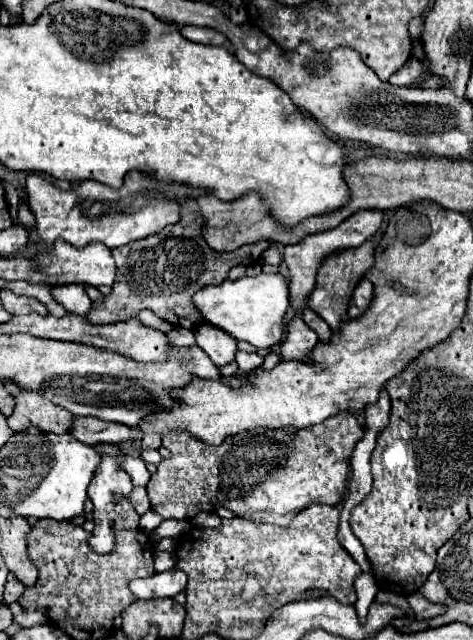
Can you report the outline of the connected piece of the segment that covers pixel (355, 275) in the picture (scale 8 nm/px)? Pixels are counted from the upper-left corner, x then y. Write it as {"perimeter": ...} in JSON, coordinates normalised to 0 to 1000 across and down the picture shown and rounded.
{"perimeter":[[[767,378],[755,388],[712,391],[704,397],[696,397],[691,406],[683,406],[674,428],[670,428],[666,450],[649,463],[649,478],[662,488],[670,488],[704,513],[704,519],[712,519],[725,497],[734,497],[734,478],[742,469],[742,459],[746,459],[755,441],[767,434],[767,428],[784,419],[784,413],[789,413],[789,381],[784,378]]]}

